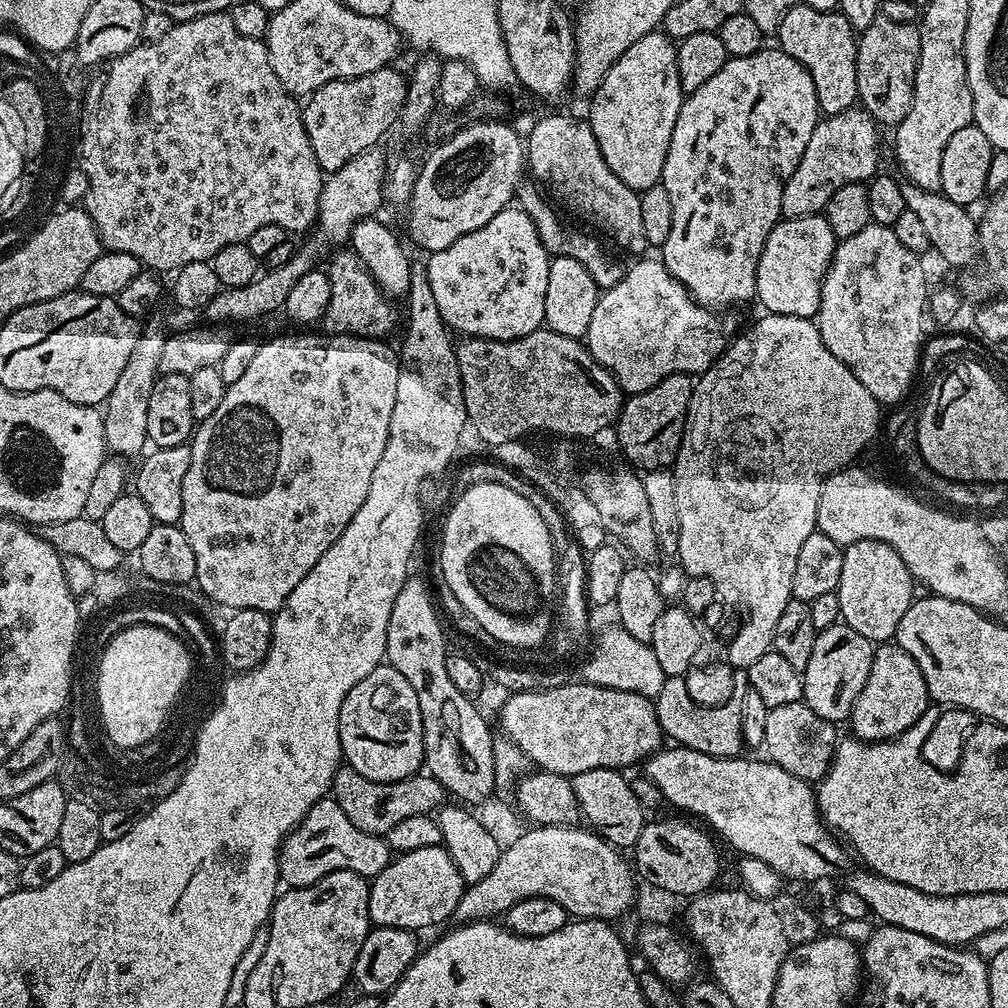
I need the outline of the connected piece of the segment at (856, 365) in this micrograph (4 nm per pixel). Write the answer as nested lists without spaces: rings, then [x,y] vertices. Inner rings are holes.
[[[868,224],[860,230],[858,234],[854,234],[850,238],[839,241],[836,245],[836,252],[832,255],[832,265],[828,267],[828,274],[822,284],[822,294],[820,295],[820,309],[816,311],[814,323],[818,334],[822,334],[822,342],[826,346],[826,350],[830,350],[830,354],[834,354],[834,358],[838,358],[838,362],[845,364],[847,368],[854,374],[854,378],[858,378],[858,382],[862,382],[862,386],[866,386],[866,390],[870,390],[870,394],[881,406],[896,406],[901,403],[900,400],[908,392],[908,387],[912,384],[912,379],[918,376],[920,367],[920,353],[922,345],[926,339],[926,331],[924,332],[924,316],[926,320],[926,309],[930,304],[930,287],[928,288],[928,276],[924,273],[924,264],[917,253],[906,250],[906,246],[902,246],[902,242],[898,238],[898,234],[894,234],[894,230],[887,224]]]

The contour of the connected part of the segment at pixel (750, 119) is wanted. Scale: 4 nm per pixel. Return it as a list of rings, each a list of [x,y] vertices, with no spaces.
[[[765,46],[759,52],[750,54],[746,58],[738,58],[733,56],[722,66],[722,70],[718,70],[718,74],[714,74],[714,78],[710,78],[710,82],[702,82],[702,86],[698,86],[698,90],[687,93],[684,97],[684,105],[680,108],[678,114],[678,122],[674,122],[674,134],[670,138],[670,150],[666,150],[666,162],[664,169],[660,175],[666,194],[670,194],[670,203],[674,205],[674,226],[670,226],[670,238],[666,238],[666,242],[662,245],[662,259],[666,270],[670,270],[670,274],[674,274],[674,278],[678,278],[678,282],[682,282],[685,288],[692,293],[692,297],[696,299],[696,303],[704,308],[713,310],[721,310],[720,308],[732,308],[735,304],[744,304],[747,300],[750,302],[756,300],[756,275],[758,274],[758,258],[762,258],[762,246],[766,246],[766,238],[770,234],[770,230],[774,230],[774,226],[779,224],[782,217],[782,190],[786,186],[786,182],[790,178],[790,174],[794,174],[794,170],[798,170],[798,162],[802,162],[802,153],[805,152],[807,144],[810,142],[810,134],[814,134],[814,126],[817,120],[821,119],[822,113],[818,106],[818,98],[814,94],[814,82],[810,78],[808,71],[794,58],[790,58],[790,54],[786,54],[779,47]]]

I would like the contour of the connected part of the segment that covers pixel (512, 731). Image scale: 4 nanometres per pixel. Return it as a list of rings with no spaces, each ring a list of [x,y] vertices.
[[[569,682],[566,685],[558,686],[552,689],[538,689],[535,692],[514,692],[507,697],[508,701],[500,708],[500,728],[507,739],[512,740],[518,750],[522,750],[522,754],[527,756],[529,761],[537,769],[553,772],[559,776],[567,776],[569,778],[582,774],[582,770],[598,770],[599,768],[614,768],[617,770],[628,770],[631,764],[639,765],[660,751],[665,743],[666,737],[660,728],[660,720],[656,716],[655,703],[649,697],[638,694],[637,692],[627,692],[626,690],[614,690],[613,688],[603,688],[602,686],[594,686],[583,682]]]

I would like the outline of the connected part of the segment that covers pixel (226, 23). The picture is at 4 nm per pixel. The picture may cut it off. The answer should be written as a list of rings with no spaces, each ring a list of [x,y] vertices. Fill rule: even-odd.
[[[227,11],[211,12],[210,14],[202,14],[193,19],[188,20],[188,28],[183,28],[181,23],[177,23],[171,28],[164,29],[164,32],[155,38],[149,39],[147,42],[141,42],[132,48],[126,54],[122,54],[118,59],[111,61],[108,67],[108,74],[103,82],[103,87],[97,91],[92,100],[88,102],[87,125],[84,131],[81,132],[81,138],[78,143],[80,149],[80,160],[78,166],[86,174],[88,179],[88,193],[82,205],[89,218],[96,222],[96,229],[100,235],[101,245],[109,252],[121,252],[122,254],[134,254],[134,258],[140,260],[141,265],[145,269],[151,270],[157,274],[175,273],[177,268],[190,265],[192,262],[211,261],[214,254],[218,254],[218,250],[222,250],[223,246],[245,243],[249,236],[254,234],[261,226],[278,225],[284,228],[285,233],[292,234],[292,232],[304,232],[313,227],[316,223],[316,215],[320,213],[320,195],[324,189],[324,181],[326,179],[325,173],[322,171],[320,163],[314,158],[314,150],[310,146],[310,138],[304,129],[304,114],[301,105],[298,103],[297,97],[285,90],[282,86],[274,68],[272,66],[271,58],[268,50],[265,48],[265,41],[258,38],[255,40],[252,36],[247,36],[244,32],[239,32],[236,29],[236,24],[231,20]]]

